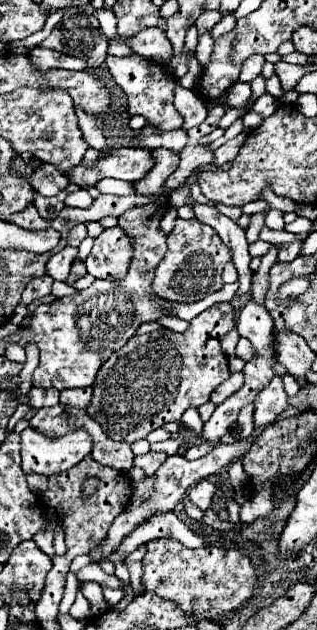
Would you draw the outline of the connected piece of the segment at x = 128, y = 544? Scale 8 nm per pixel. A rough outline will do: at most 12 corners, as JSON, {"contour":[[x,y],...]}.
{"contour":[[173,511],[139,525],[109,557],[118,577],[129,572],[125,555],[151,539],[171,537],[185,547],[205,547],[201,535],[191,533]]}

